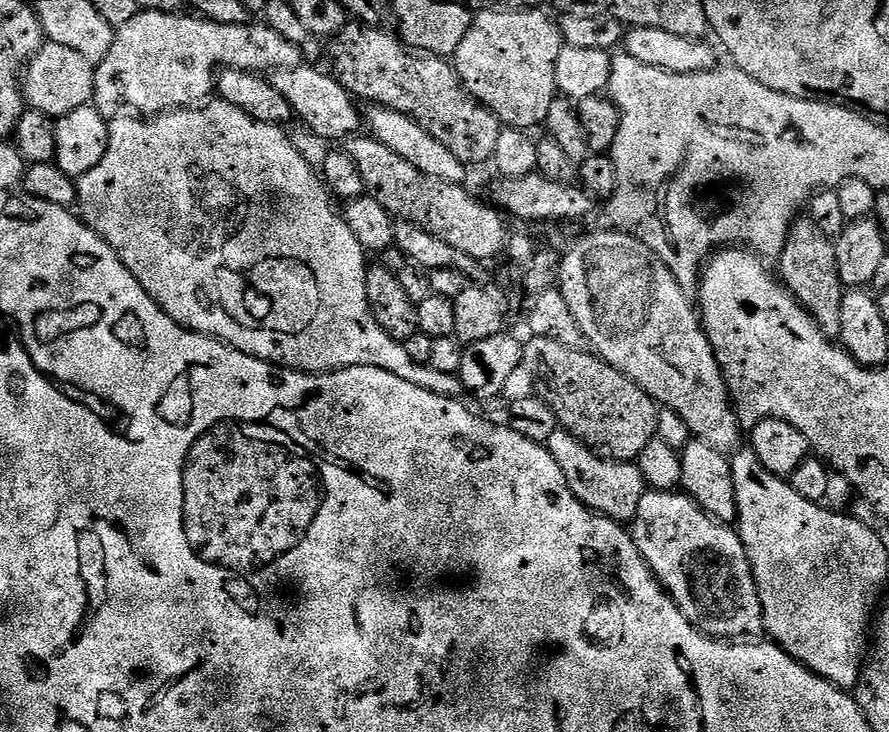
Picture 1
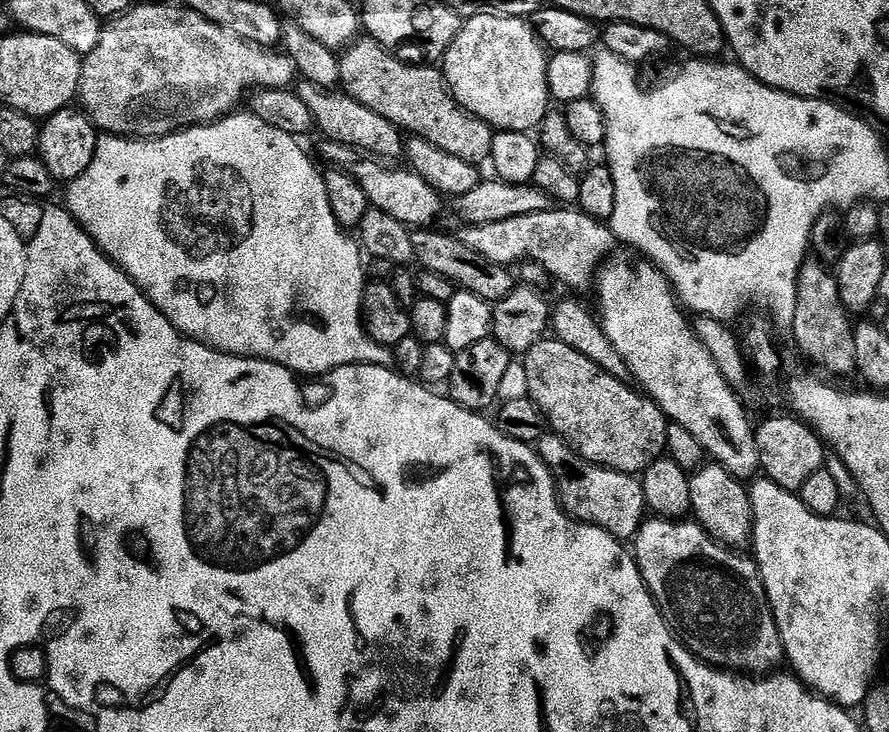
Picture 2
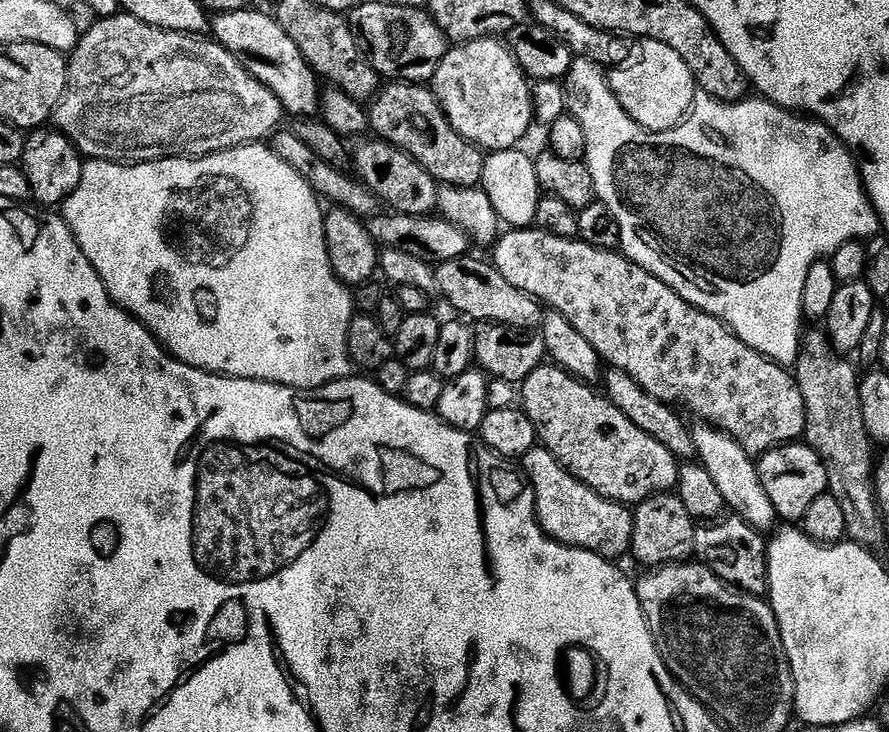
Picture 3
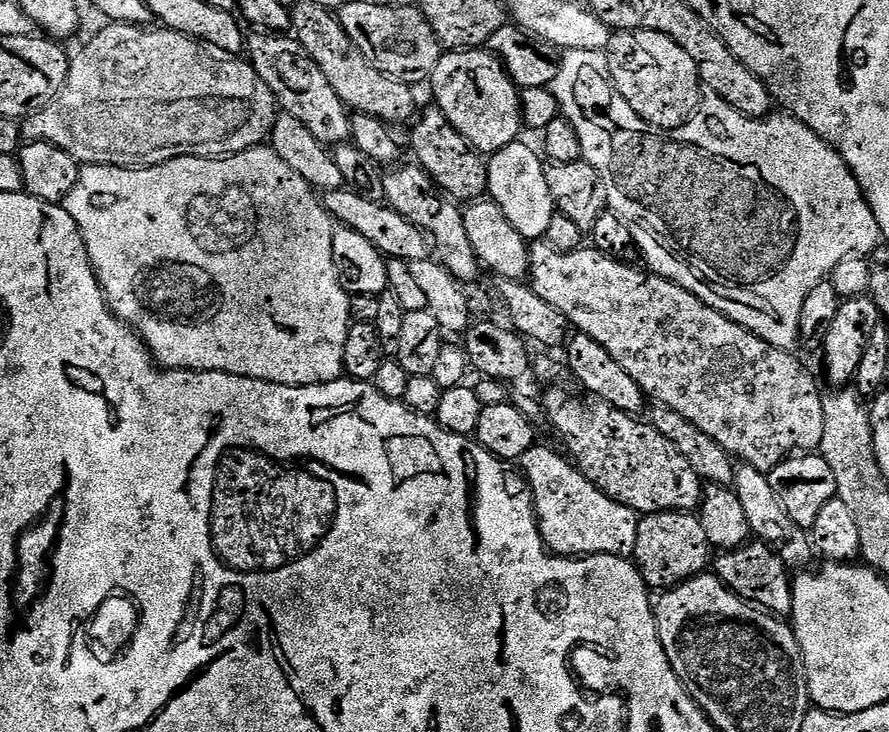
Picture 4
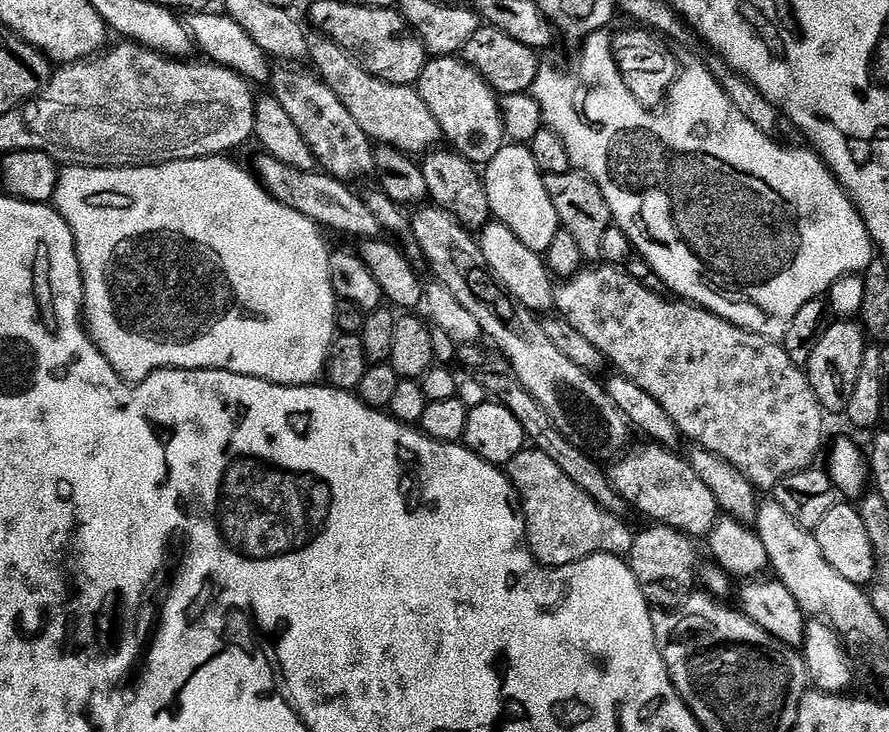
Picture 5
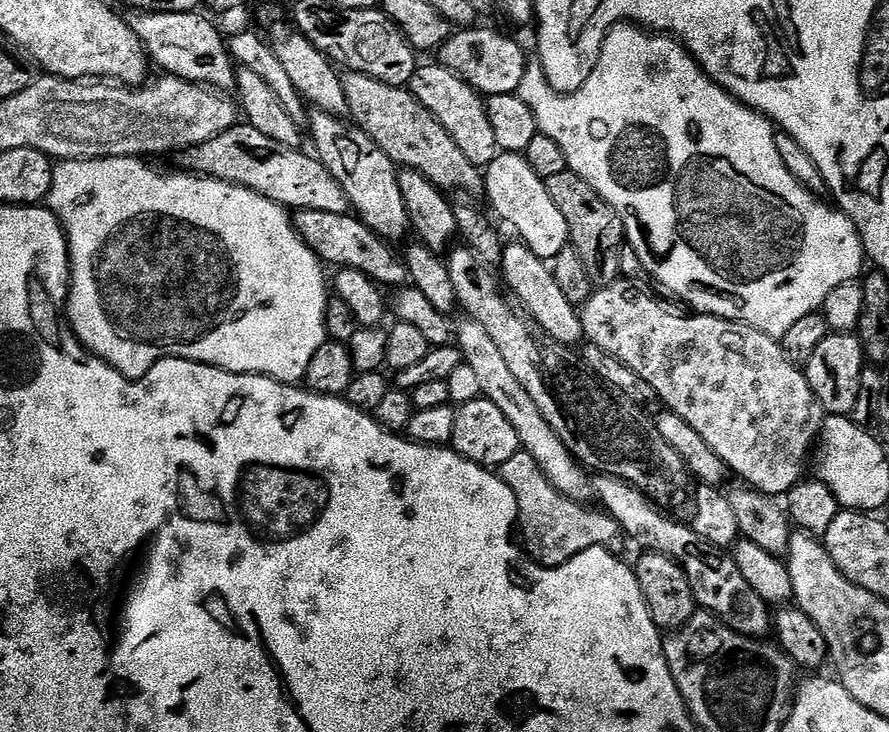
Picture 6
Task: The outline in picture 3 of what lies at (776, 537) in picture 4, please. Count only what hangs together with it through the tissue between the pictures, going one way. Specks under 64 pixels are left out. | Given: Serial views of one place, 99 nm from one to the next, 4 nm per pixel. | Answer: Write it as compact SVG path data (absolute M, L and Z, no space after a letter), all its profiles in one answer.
M700 424L693 429L693 441L697 451L700 450L699 463L710 470L710 476L718 482L718 490L722 490L725 501L731 507L733 504L736 507L733 509L739 510L745 520L761 522L777 519L776 507L766 492L766 486L760 481L760 470L753 453L748 452L730 431L708 424Z

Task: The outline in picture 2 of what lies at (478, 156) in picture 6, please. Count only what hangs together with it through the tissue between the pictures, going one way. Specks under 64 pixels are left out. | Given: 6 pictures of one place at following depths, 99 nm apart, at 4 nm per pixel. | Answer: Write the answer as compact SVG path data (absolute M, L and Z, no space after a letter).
M476 16L465 19L442 61L442 75L458 107L496 132L539 129L550 110L550 56L535 28L519 16Z

